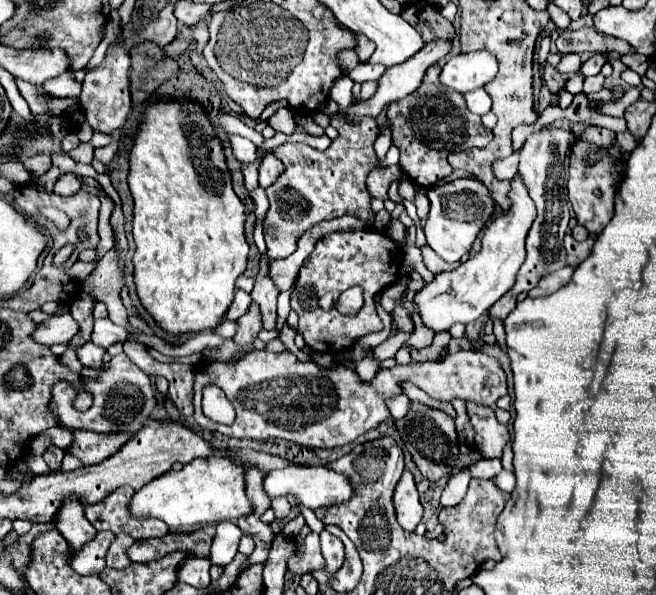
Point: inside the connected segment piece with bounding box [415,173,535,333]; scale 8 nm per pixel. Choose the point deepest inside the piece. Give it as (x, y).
(460, 296)

